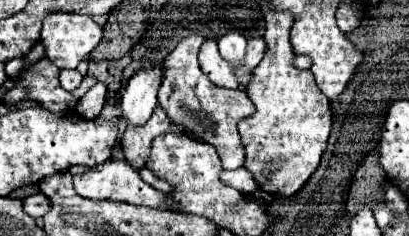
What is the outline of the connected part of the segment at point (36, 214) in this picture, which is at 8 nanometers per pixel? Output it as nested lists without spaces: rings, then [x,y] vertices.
[[[37,193],[37,195],[25,197],[23,207],[25,207],[25,213],[29,213],[29,217],[39,219],[41,213],[45,213],[49,209],[49,199],[43,193]]]

